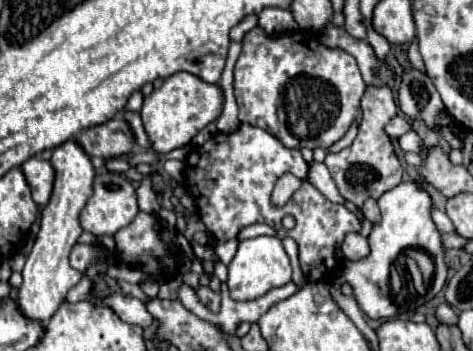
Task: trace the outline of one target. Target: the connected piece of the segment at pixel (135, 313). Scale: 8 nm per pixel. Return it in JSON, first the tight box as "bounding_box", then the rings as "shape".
{"bounding_box":[91,293,153,327],"shape":[[[111,293],[109,297],[93,297],[91,299],[97,299],[101,305],[105,307],[111,307],[121,321],[125,323],[131,323],[131,325],[139,325],[139,327],[147,327],[151,325],[153,317],[149,315],[149,311],[145,309],[145,303],[131,297],[131,295],[123,295],[123,293]]]}

